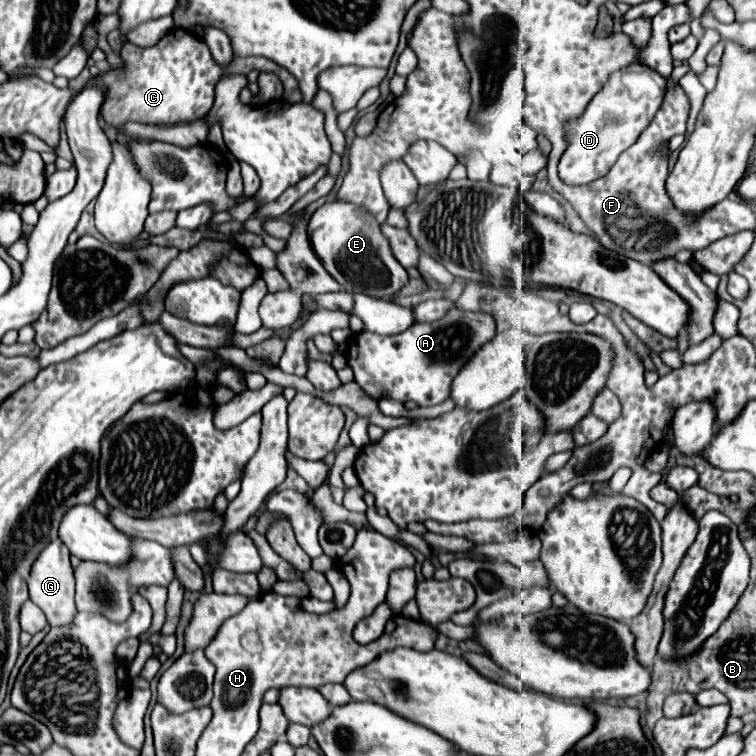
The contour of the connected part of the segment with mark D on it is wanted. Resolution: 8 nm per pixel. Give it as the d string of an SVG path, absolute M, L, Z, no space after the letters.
M635 61L629 67L611 73L607 83L603 85L603 89L589 101L585 115L569 127L569 147L561 155L561 161L559 161L561 181L567 185L585 185L585 183L591 183L591 181L603 177L615 165L617 157L625 149L629 149L639 139L639 135L649 127L649 123L653 121L655 113L659 111L659 107L663 103L665 91L667 91L667 81L657 71L643 65L641 61Z

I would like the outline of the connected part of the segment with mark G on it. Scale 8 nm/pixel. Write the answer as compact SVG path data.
M55 539L53 543L49 543L41 555L37 557L37 561L31 567L31 575L29 575L29 597L31 601L43 609L43 613L47 615L47 621L51 627L61 627L61 625L69 625L75 617L75 579L73 579L73 569L69 563L69 549Z

